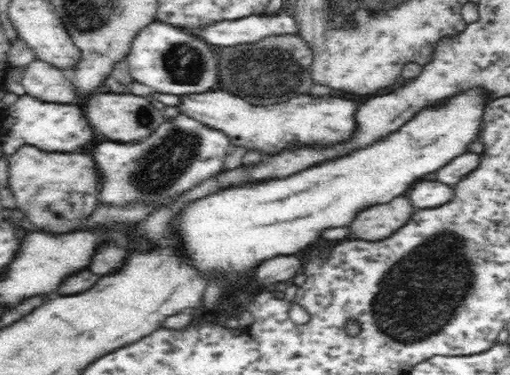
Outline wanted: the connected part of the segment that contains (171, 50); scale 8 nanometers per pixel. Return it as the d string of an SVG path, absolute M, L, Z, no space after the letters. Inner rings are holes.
M152 22L134 36L126 62L137 88L148 86L150 92L162 94L198 94L217 86L218 59L214 52L196 36L184 34L170 24Z

